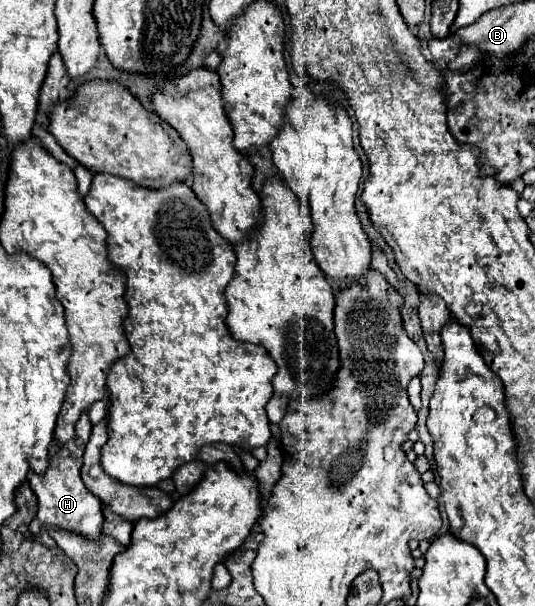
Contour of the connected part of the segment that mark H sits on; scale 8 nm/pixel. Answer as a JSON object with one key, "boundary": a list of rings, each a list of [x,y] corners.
{"boundary":[[[87,413],[81,415],[81,419],[75,425],[75,439],[71,439],[69,443],[61,445],[55,455],[51,455],[49,459],[49,467],[43,475],[35,475],[29,473],[29,485],[35,491],[37,499],[39,499],[39,511],[37,517],[31,523],[31,531],[37,533],[39,529],[45,527],[53,527],[53,529],[63,529],[75,535],[81,535],[89,541],[99,541],[101,539],[101,523],[103,523],[103,507],[101,501],[89,493],[79,477],[79,469],[81,469],[81,457],[85,451],[85,445],[89,441],[89,433],[91,433],[91,421],[87,417]]]}

